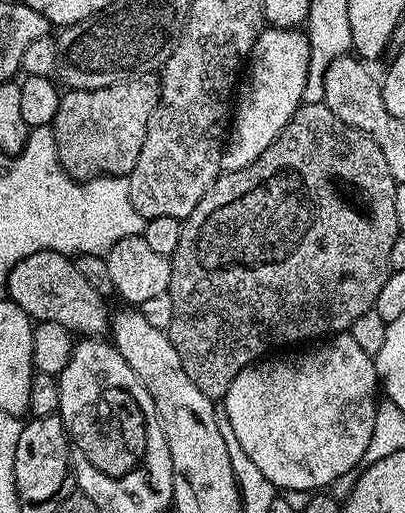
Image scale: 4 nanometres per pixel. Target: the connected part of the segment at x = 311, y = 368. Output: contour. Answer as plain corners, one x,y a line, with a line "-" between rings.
348,332
328,337
316,346
319,346
316,350
304,354
287,354
284,358
267,356
246,366
229,384
227,395
221,400
222,413
233,426
241,448
265,479
280,491
319,492
330,487
339,476
358,467
374,434
375,390
377,394
381,386
374,357
367,355

